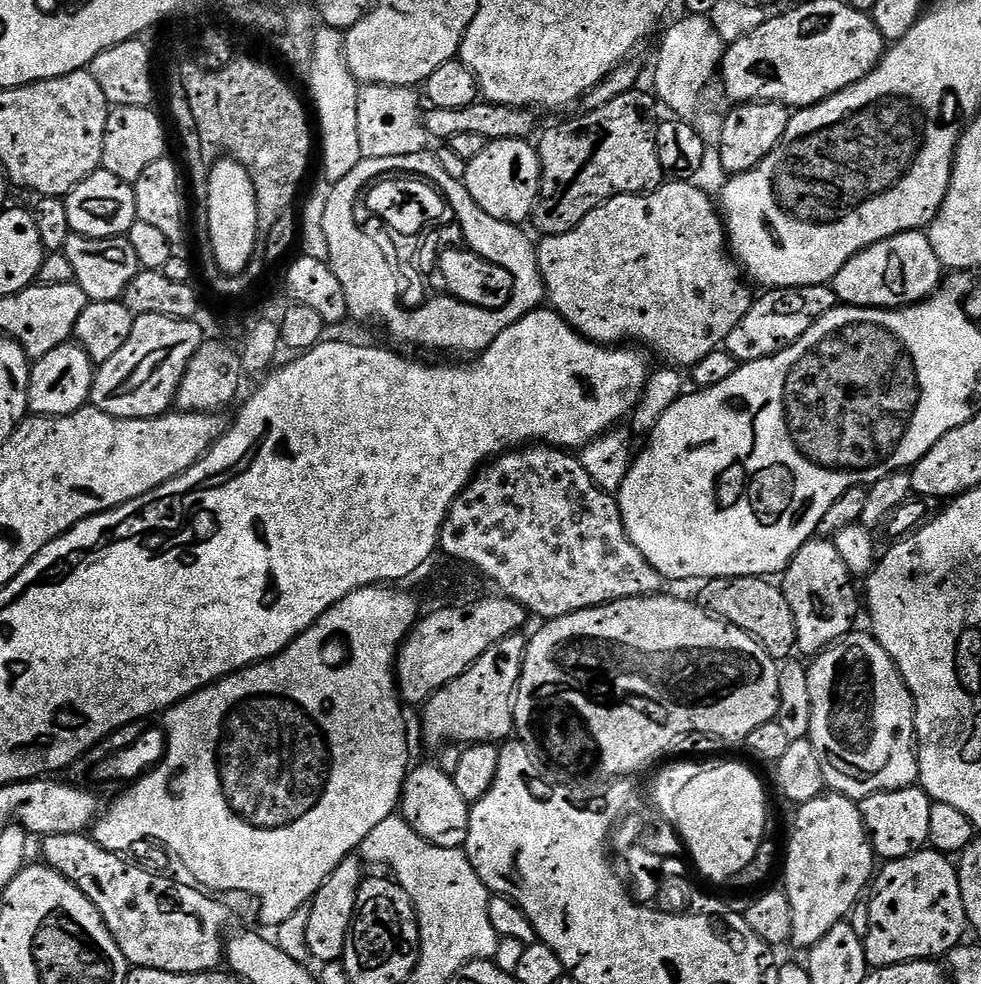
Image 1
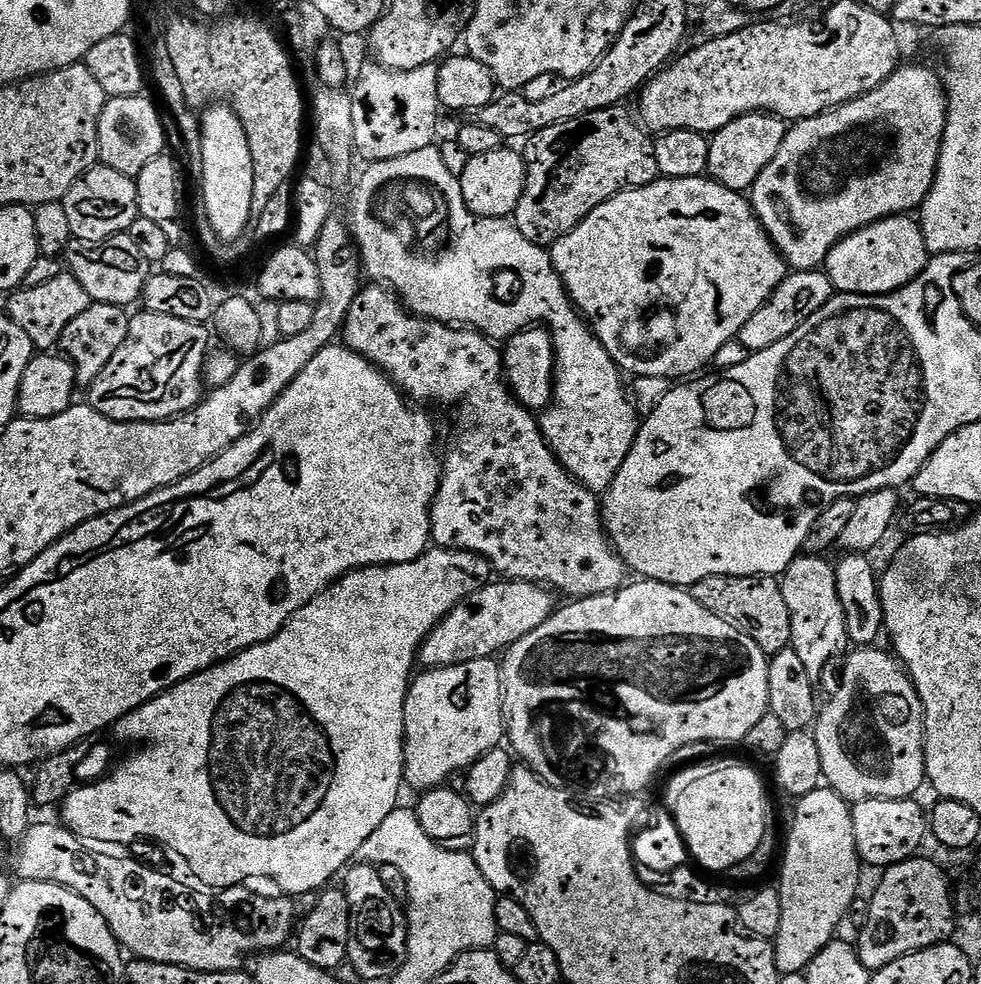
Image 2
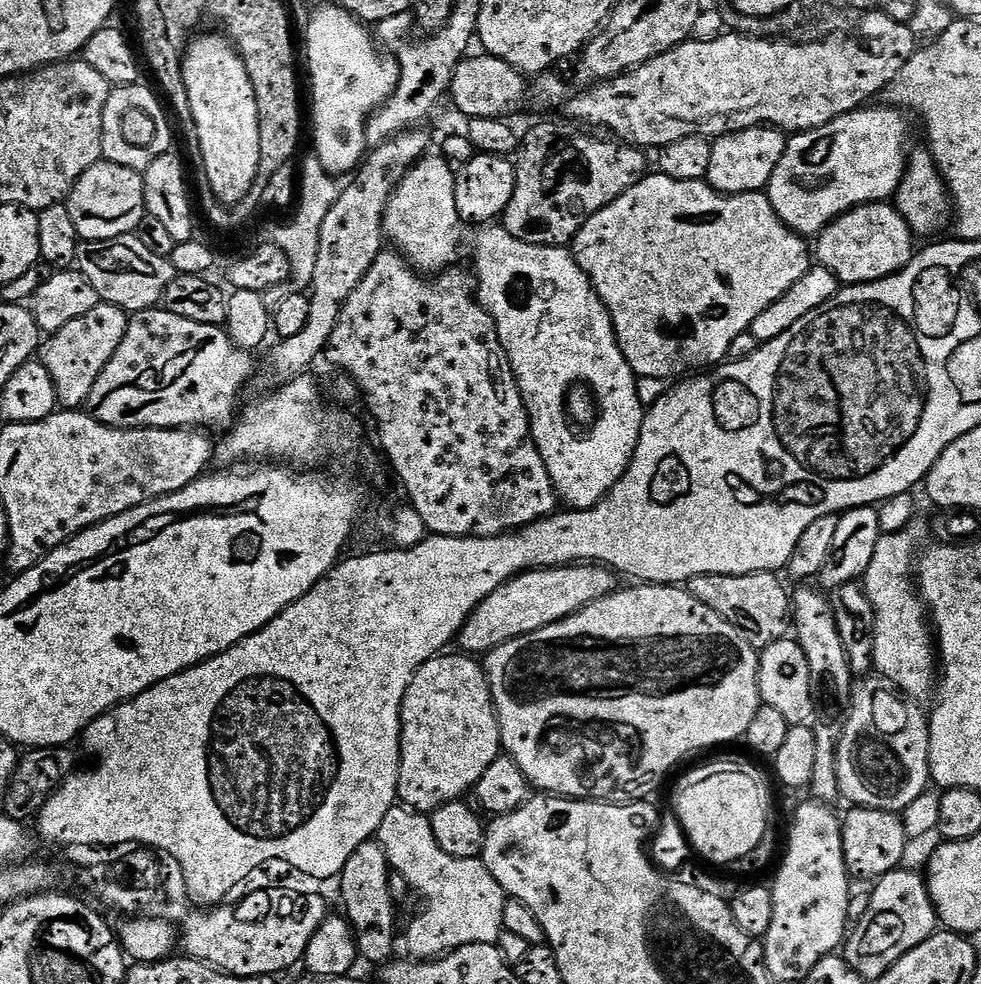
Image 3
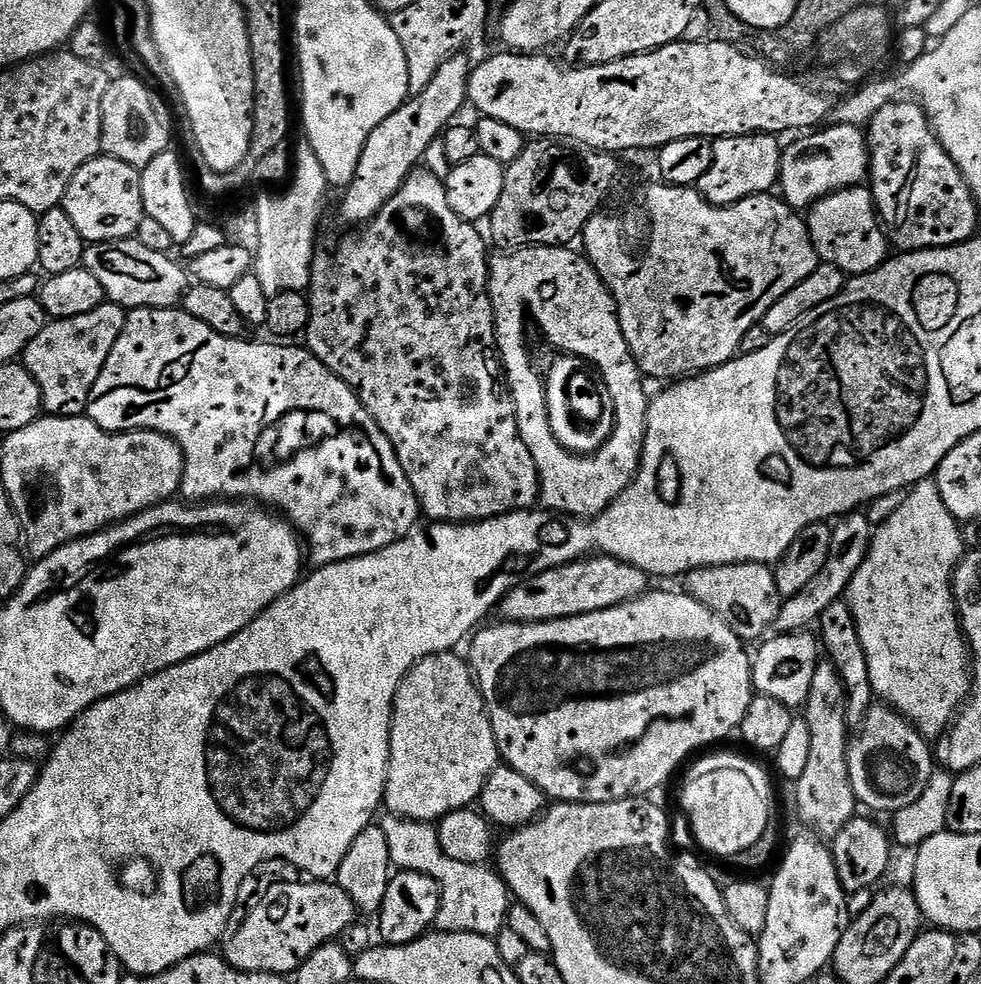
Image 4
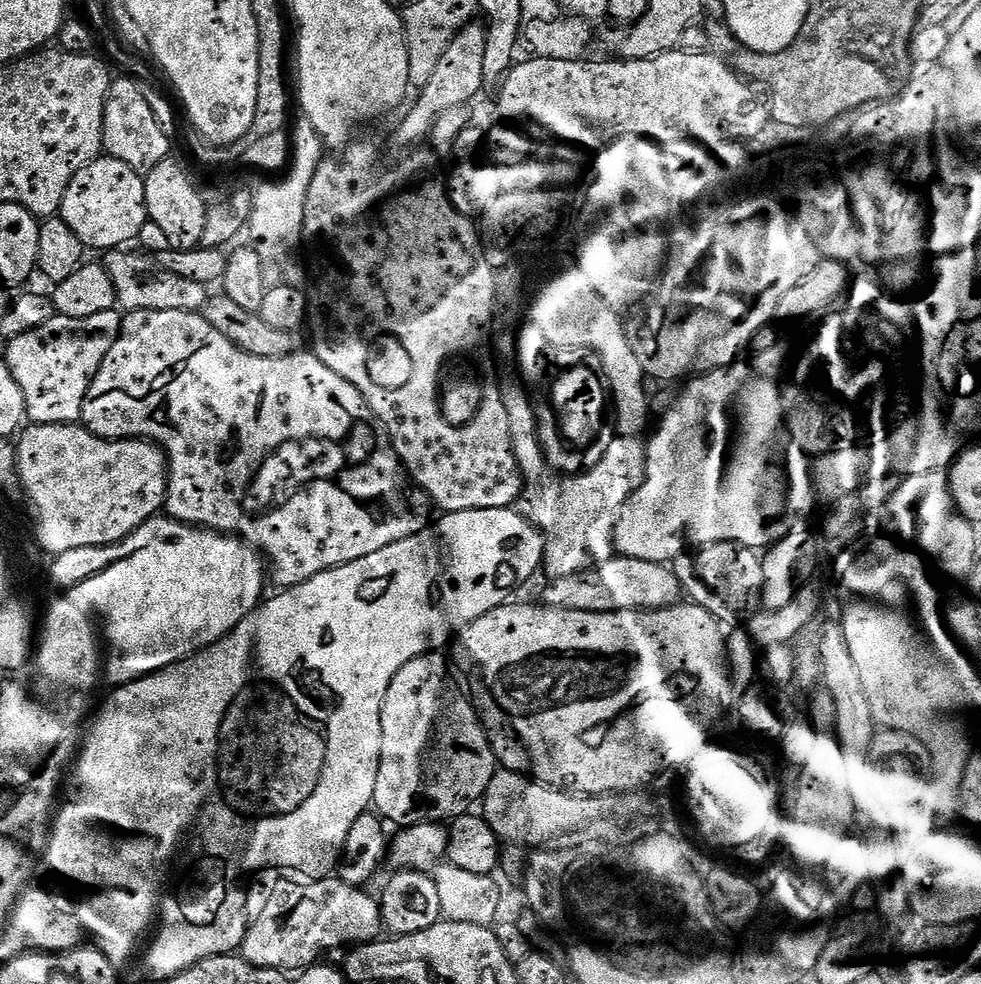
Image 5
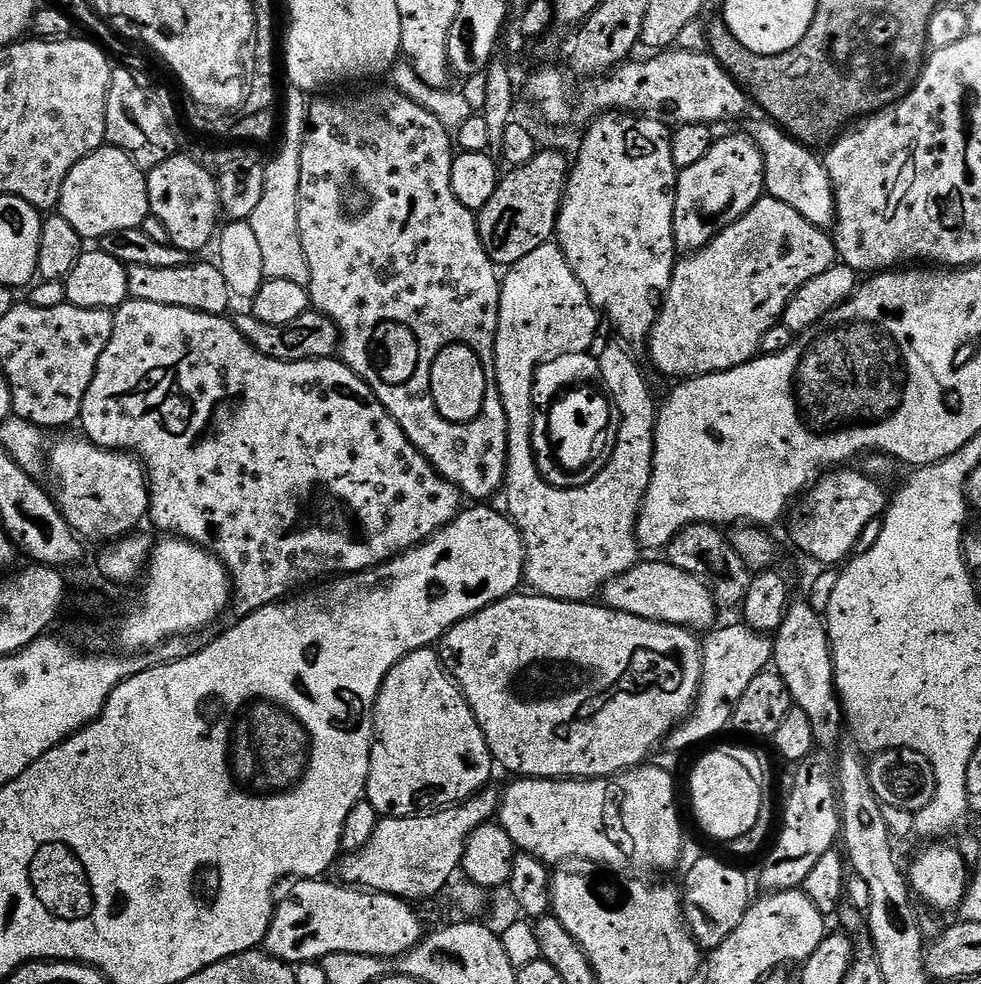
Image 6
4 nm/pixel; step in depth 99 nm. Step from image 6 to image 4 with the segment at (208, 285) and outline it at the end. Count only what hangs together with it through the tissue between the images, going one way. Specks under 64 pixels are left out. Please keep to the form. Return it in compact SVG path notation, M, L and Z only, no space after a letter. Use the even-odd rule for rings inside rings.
M135 238L107 240L88 244L84 249L83 268L98 278L105 297L125 310L134 308L174 308L183 301L190 287L190 276L172 261L167 252L149 250Z

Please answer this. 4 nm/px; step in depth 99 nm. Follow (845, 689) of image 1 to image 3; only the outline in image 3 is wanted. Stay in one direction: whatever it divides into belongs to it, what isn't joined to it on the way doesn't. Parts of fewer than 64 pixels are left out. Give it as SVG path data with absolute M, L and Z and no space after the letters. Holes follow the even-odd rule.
M869 674L852 690L852 708L838 746L838 782L841 797L852 806L877 808L897 814L930 788L930 734L929 717L919 708L917 701L897 690L894 682L879 674Z

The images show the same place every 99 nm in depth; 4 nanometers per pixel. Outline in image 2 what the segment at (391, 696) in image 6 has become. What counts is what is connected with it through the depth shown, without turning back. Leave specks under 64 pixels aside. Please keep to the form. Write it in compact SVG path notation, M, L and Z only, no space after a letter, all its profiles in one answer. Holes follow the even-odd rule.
M495 659L421 673L409 683L404 703L404 782L423 794L447 785L451 776L459 777L482 754L501 747L506 729L500 665Z

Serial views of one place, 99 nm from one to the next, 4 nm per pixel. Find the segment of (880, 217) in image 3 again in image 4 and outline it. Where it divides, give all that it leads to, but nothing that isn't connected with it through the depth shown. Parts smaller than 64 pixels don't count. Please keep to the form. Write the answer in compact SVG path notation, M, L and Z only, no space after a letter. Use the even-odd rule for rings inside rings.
M868 186L840 188L812 205L806 216L809 236L819 259L838 266L849 277L872 272L889 259L890 241L886 229L876 214L872 189Z

